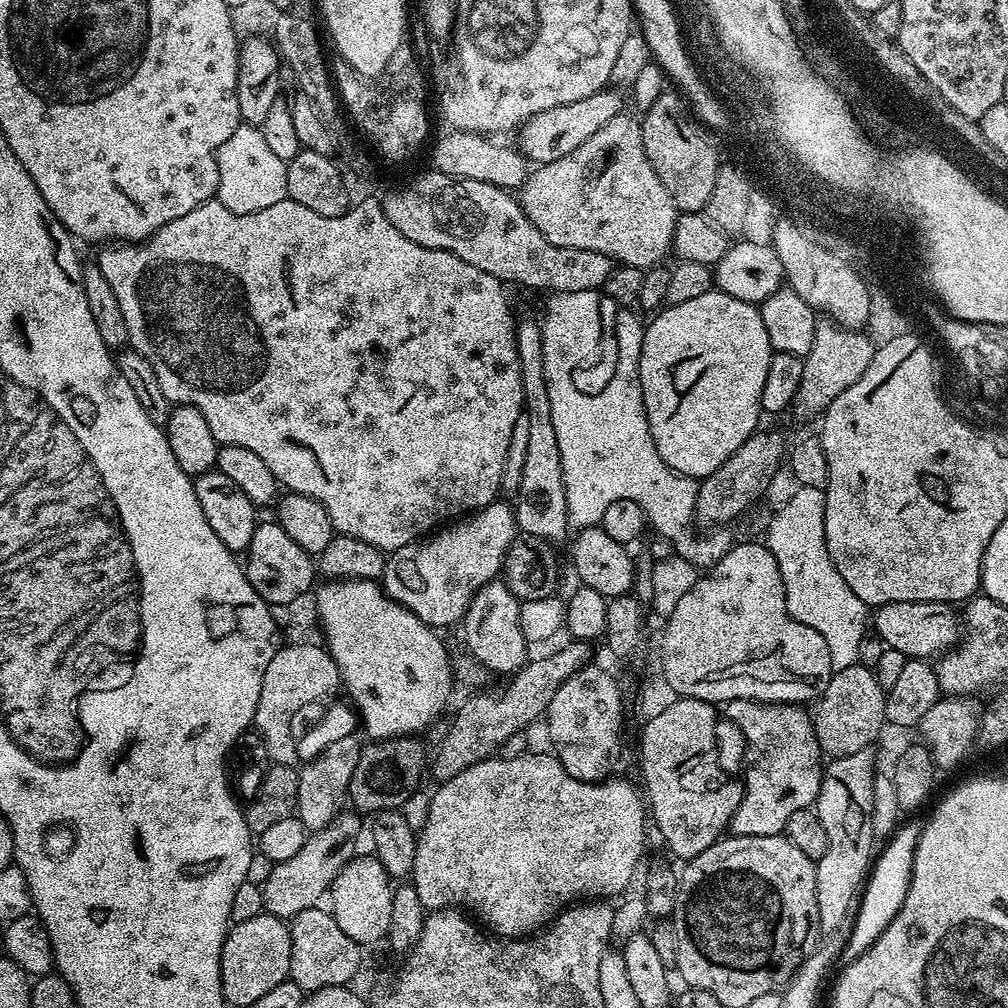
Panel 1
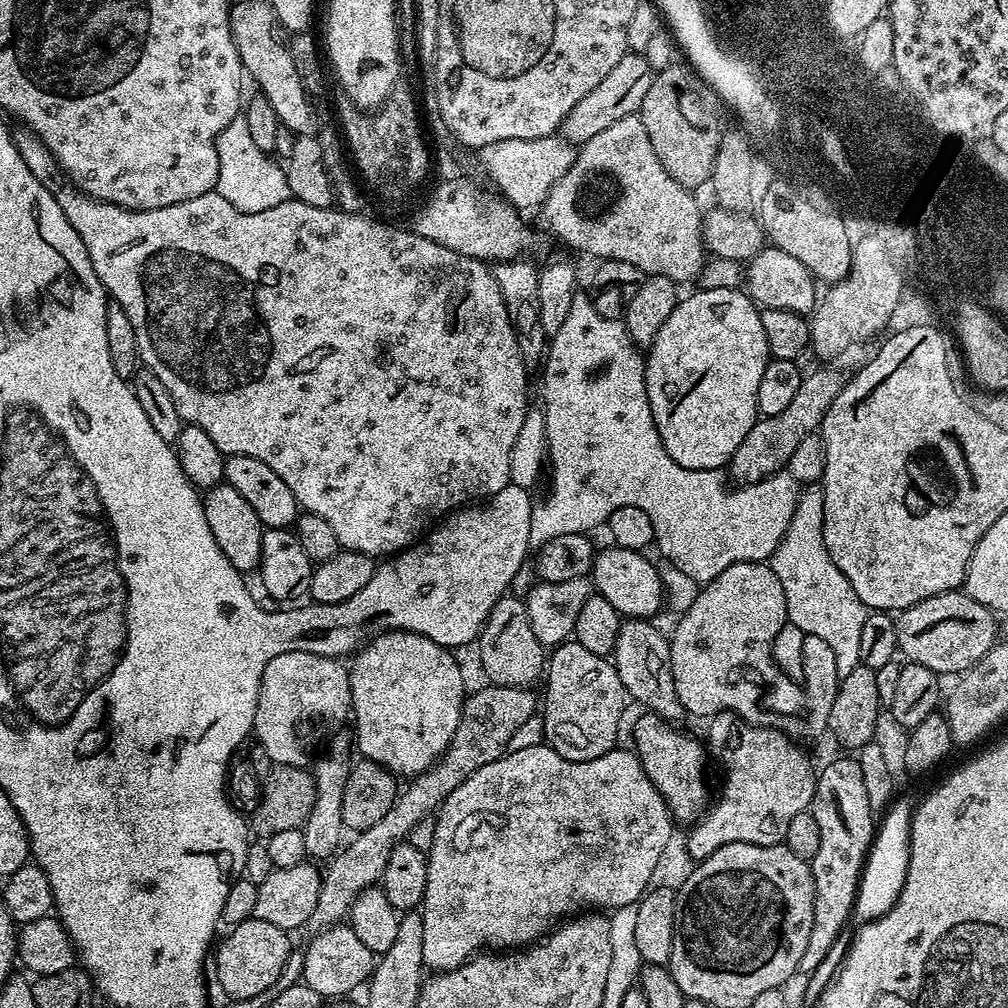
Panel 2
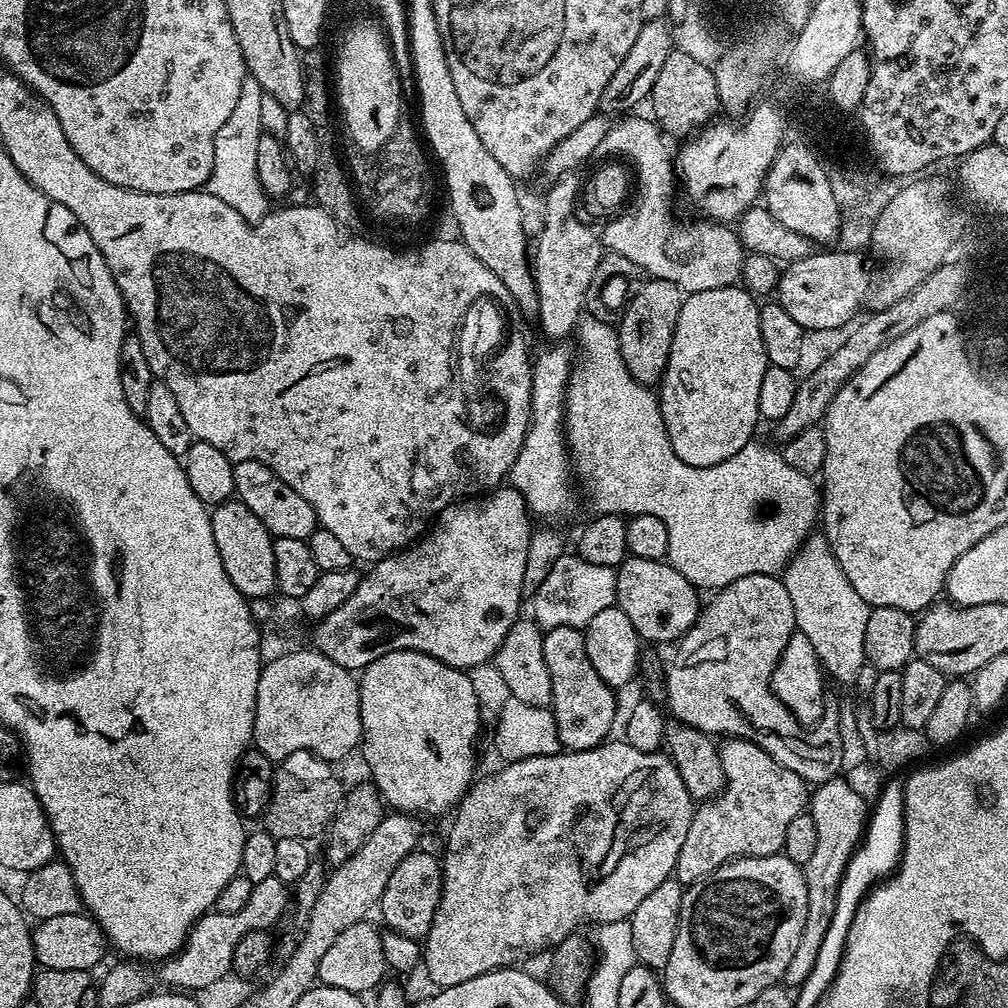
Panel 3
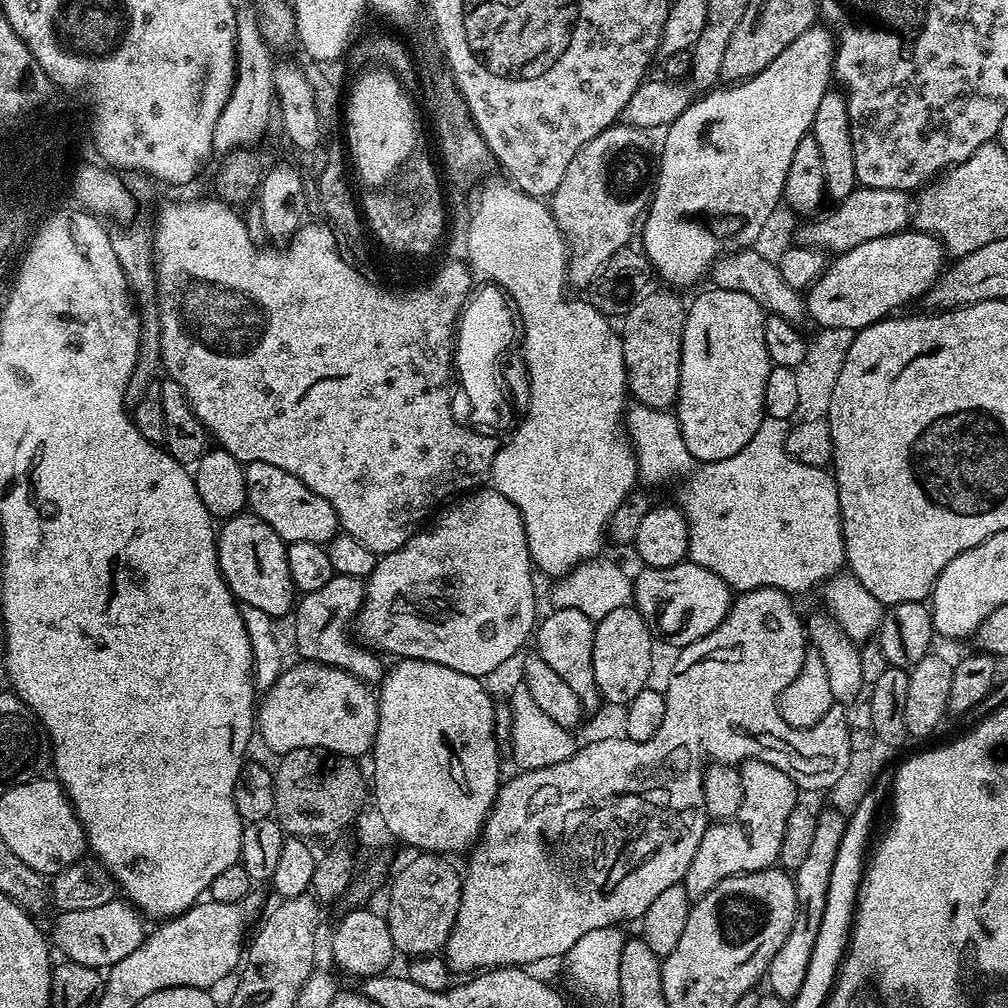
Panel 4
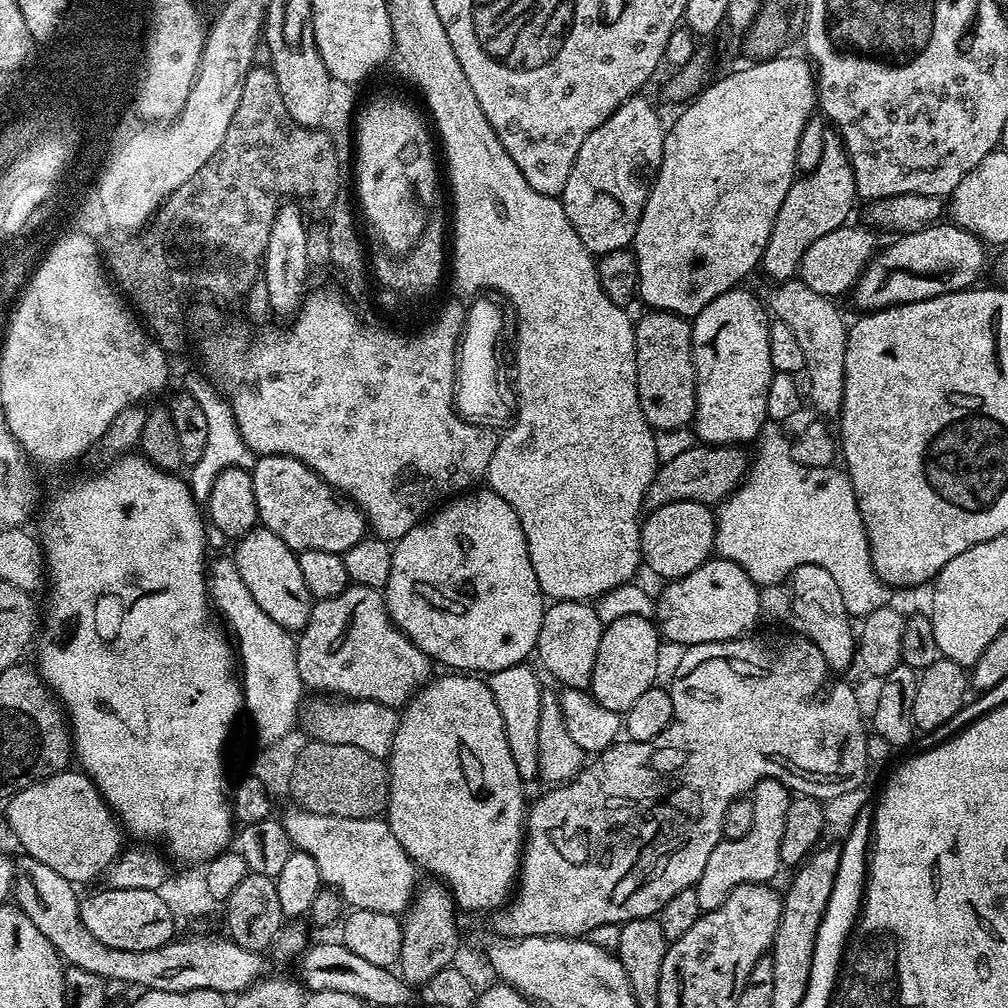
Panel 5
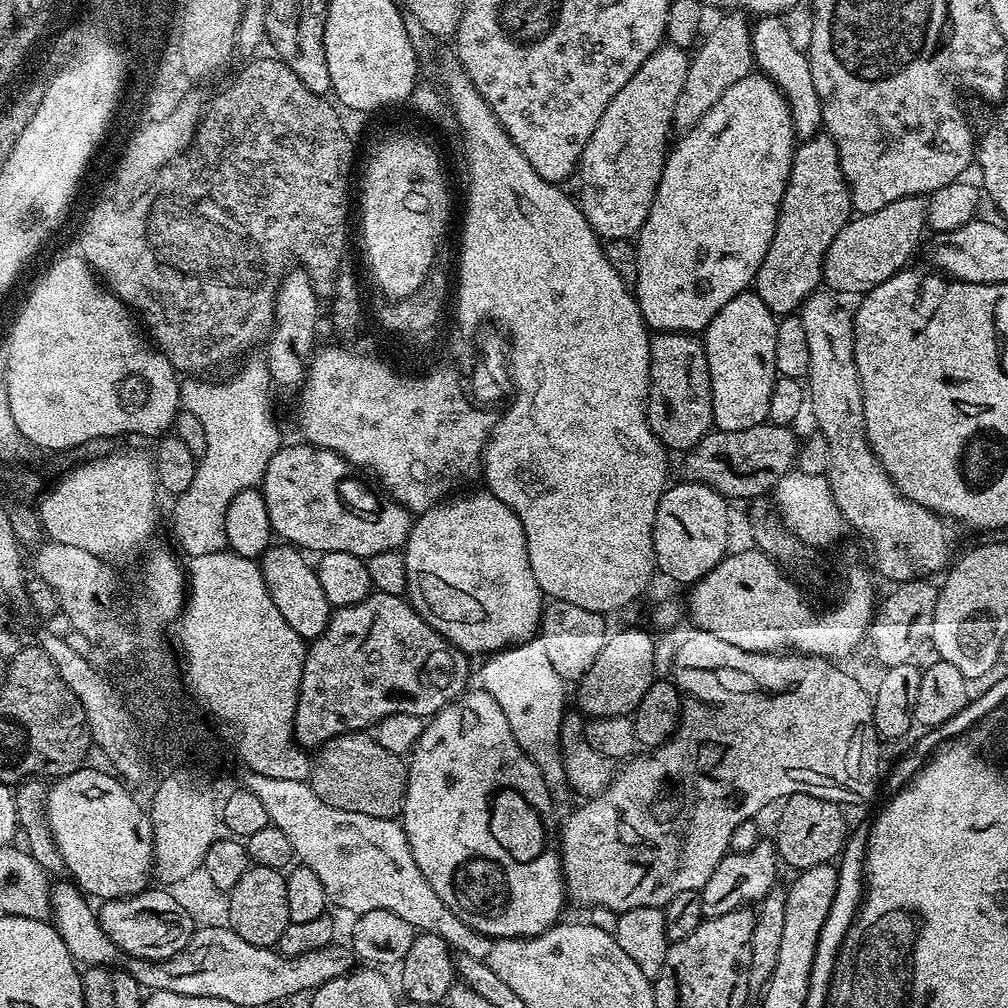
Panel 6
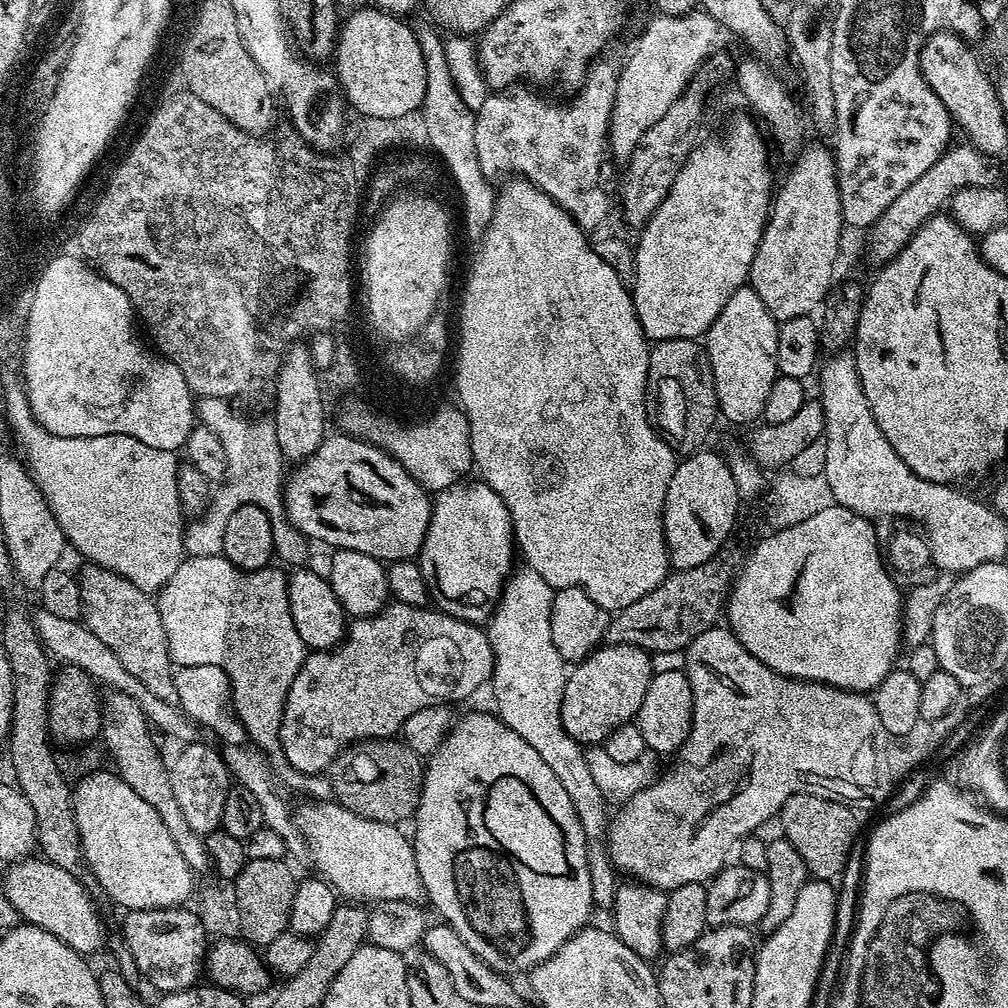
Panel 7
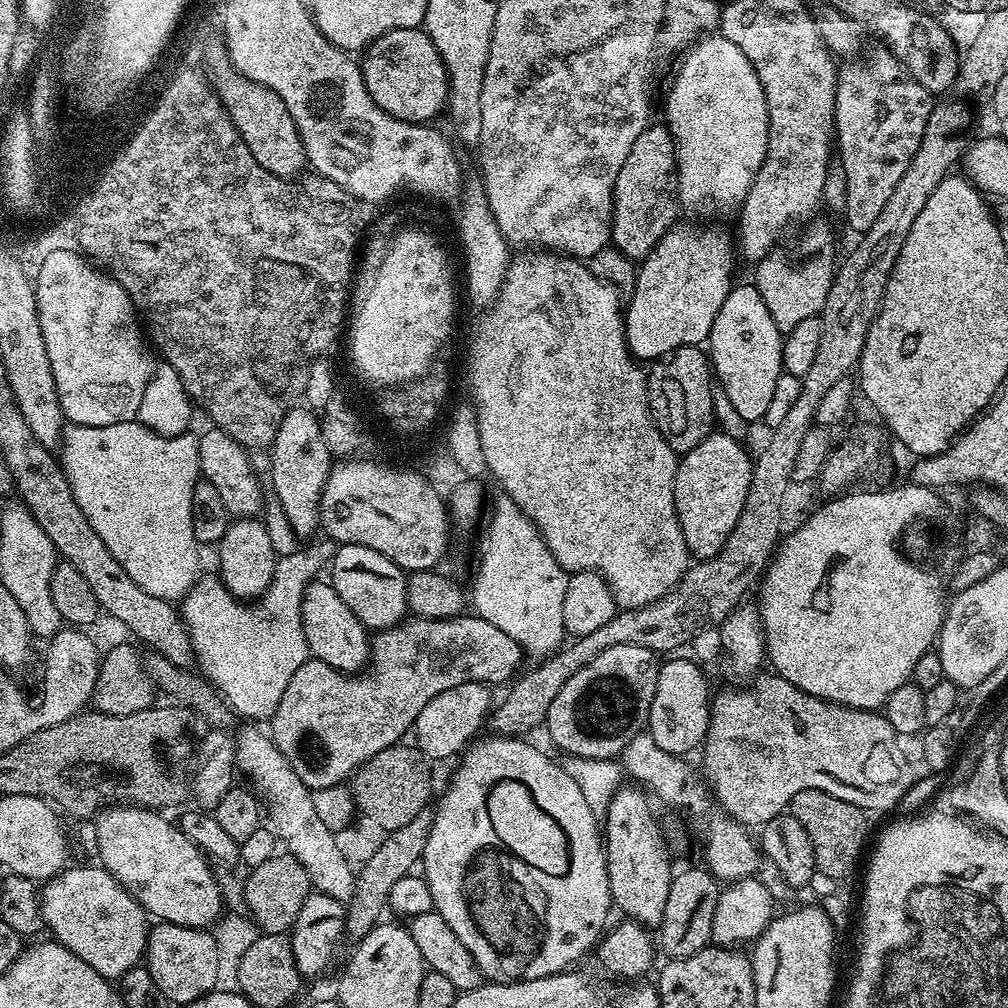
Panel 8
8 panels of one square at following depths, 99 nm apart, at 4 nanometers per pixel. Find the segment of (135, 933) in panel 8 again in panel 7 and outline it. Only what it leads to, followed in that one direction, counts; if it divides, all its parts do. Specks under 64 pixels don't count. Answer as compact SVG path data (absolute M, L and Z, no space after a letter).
M43 858L17 860L5 868L8 869L4 872L2 891L18 910L23 923L33 924L54 934L54 938L66 942L66 946L81 954L96 952L105 947L104 924L79 875L67 872Z

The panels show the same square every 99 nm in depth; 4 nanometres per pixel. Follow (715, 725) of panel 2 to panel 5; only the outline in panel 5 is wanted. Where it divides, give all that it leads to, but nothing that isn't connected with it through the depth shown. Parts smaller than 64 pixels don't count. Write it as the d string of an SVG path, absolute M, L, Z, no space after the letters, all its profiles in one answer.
M763 780L756 784L750 793L754 810L754 826L750 826L750 834L737 840L721 839L720 844L710 850L706 870L702 870L702 878L698 878L695 890L701 913L718 910L718 906L722 906L738 886L768 884L775 878L776 871L781 871L782 829L786 827L786 810L790 810L793 798L790 789L777 780Z

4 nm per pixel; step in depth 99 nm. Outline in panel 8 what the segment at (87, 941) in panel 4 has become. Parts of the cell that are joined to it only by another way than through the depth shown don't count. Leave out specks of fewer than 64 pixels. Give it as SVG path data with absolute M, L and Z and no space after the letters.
M156 922L148 930L146 967L154 986L162 990L169 1005L187 1006L207 992L215 992L219 948L211 931L177 924Z

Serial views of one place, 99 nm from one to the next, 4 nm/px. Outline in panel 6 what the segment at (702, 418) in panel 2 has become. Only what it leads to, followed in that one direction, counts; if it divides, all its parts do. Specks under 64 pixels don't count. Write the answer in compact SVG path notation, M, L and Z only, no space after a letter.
M749 290L739 292L702 333L706 362L712 387L712 423L719 430L746 430L768 420L770 394L778 375L774 362L777 317Z

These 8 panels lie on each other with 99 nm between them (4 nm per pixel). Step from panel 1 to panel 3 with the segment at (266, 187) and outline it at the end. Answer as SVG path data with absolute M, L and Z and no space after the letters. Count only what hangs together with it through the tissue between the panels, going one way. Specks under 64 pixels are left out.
M245 78L242 82L242 94L238 94L238 102L234 105L234 110L230 110L230 118L222 122L222 130L218 130L214 138L214 170L206 185L207 192L214 194L214 198L222 198L226 206L238 210L238 214L242 214L242 218L246 218L250 224L257 224L270 211L270 198L262 190L262 182L258 182L258 138L262 134L260 123L264 120L264 103L266 97L258 82Z

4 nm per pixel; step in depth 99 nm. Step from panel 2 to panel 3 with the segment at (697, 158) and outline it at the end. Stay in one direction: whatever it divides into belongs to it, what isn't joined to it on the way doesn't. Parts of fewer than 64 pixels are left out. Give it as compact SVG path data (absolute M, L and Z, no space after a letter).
M673 50L670 57L666 58L661 73L655 79L649 101L653 117L661 129L667 135L679 138L689 137L694 131L710 124L720 110L718 88L712 69L697 63L679 50Z

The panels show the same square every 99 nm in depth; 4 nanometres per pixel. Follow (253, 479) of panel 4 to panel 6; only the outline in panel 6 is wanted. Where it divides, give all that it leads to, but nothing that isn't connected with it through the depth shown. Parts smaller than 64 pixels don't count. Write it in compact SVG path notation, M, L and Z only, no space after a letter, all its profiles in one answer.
M307 442L299 443L285 443L266 467L262 491L266 502L266 514L270 518L273 533L281 541L308 554L341 552L367 558L379 552L395 552L403 549L412 529L413 513L391 498L380 501L358 477L351 476L356 474L350 471L348 461L342 459L337 452L316 448Z

